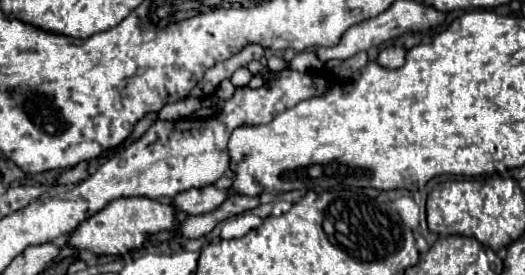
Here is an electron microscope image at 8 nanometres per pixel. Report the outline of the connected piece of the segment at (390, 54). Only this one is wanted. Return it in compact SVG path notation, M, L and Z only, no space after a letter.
M384 47L376 61L386 69L400 69L406 63L406 49L404 47Z

